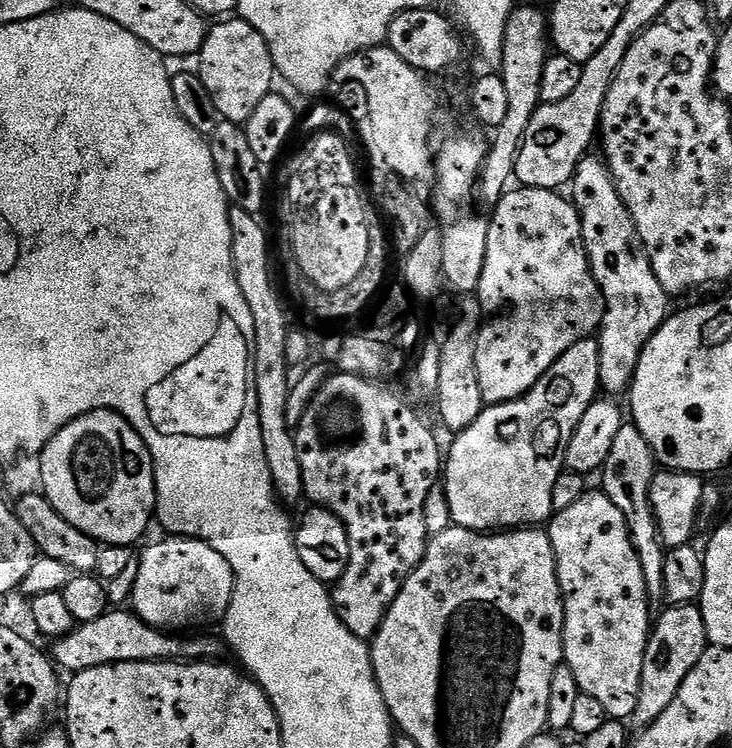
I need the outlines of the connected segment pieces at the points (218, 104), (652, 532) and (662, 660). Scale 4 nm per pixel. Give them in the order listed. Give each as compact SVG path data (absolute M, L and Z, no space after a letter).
M224 18L213 24L216 25L208 28L208 36L198 53L198 75L206 90L210 90L210 98L214 98L214 106L221 117L244 126L250 114L254 114L258 102L273 91L272 79L275 81L278 73L266 46L266 38L262 38L254 26L239 18Z
M631 422L621 424L614 438L614 446L610 446L610 454L602 469L602 477L604 476L602 491L608 495L610 502L614 502L614 506L618 506L618 510L622 510L622 518L626 518L630 542L638 554L638 562L642 566L642 578L646 578L646 590L652 598L656 596L660 598L664 595L662 570L666 551L660 542L660 531L650 506L650 486L657 471L658 461L650 450L650 442L642 438L635 424Z
M674 604L665 607L661 616L655 617L652 630L648 633L648 645L642 662L642 686L638 690L638 706L630 718L643 730L655 722L674 702L682 682L698 666L702 654L710 646L706 634L706 622L696 604Z

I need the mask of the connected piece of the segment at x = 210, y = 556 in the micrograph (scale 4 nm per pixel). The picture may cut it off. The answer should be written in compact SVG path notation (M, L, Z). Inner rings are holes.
M169 535L139 557L138 578L130 601L137 616L155 628L180 630L223 621L234 594L230 562L206 542L191 536Z

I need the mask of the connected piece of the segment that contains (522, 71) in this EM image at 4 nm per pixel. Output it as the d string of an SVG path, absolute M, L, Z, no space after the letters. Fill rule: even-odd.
M513 8L506 22L504 49L498 74L506 82L506 98L510 107L506 110L506 118L502 126L494 129L493 140L488 144L488 154L484 158L484 167L476 182L475 199L485 204L488 210L496 207L505 192L509 191L516 171L516 156L520 153L520 143L526 134L526 126L530 126L530 118L540 107L540 82L544 62L550 55L550 33L545 13L536 8Z

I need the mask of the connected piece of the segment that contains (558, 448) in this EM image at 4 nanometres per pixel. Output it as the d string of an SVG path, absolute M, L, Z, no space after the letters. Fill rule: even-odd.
M585 338L574 342L574 346L567 348L552 363L550 370L546 370L546 374L529 392L525 392L517 400L507 400L504 404L487 405L484 411L478 414L478 418L474 418L474 422L470 427L455 433L453 440L456 441L453 442L452 449L449 452L447 449L446 459L442 464L442 487L448 499L448 505L450 506L452 524L458 528L468 528L471 532L492 532L493 530L519 530L525 526L540 526L545 522L551 521L554 515L554 509L552 507L554 482L560 477L560 473L565 467L564 451L568 449L568 443L578 426L578 422L582 418L582 414L586 414L586 410L592 405L592 401L597 399L600 391L600 342L596 338Z

